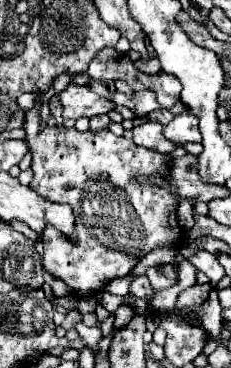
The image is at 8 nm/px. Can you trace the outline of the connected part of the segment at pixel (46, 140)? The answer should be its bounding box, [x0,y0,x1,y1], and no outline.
[22,95,186,295]

